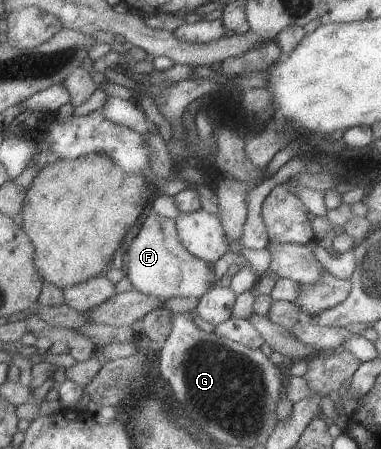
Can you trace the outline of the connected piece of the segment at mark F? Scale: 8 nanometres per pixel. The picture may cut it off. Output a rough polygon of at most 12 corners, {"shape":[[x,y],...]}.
{"shape":[[152,212],[127,247],[132,288],[199,300],[207,263],[178,241],[174,221]]}

